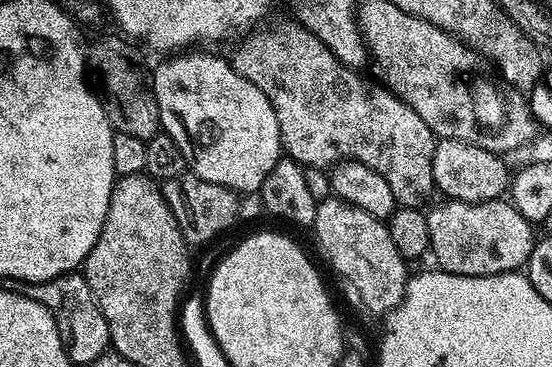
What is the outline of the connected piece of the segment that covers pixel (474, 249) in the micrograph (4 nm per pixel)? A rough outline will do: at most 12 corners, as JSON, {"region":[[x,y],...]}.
{"region":[[512,201],[428,211],[429,249],[459,276],[512,274],[534,227]]}

